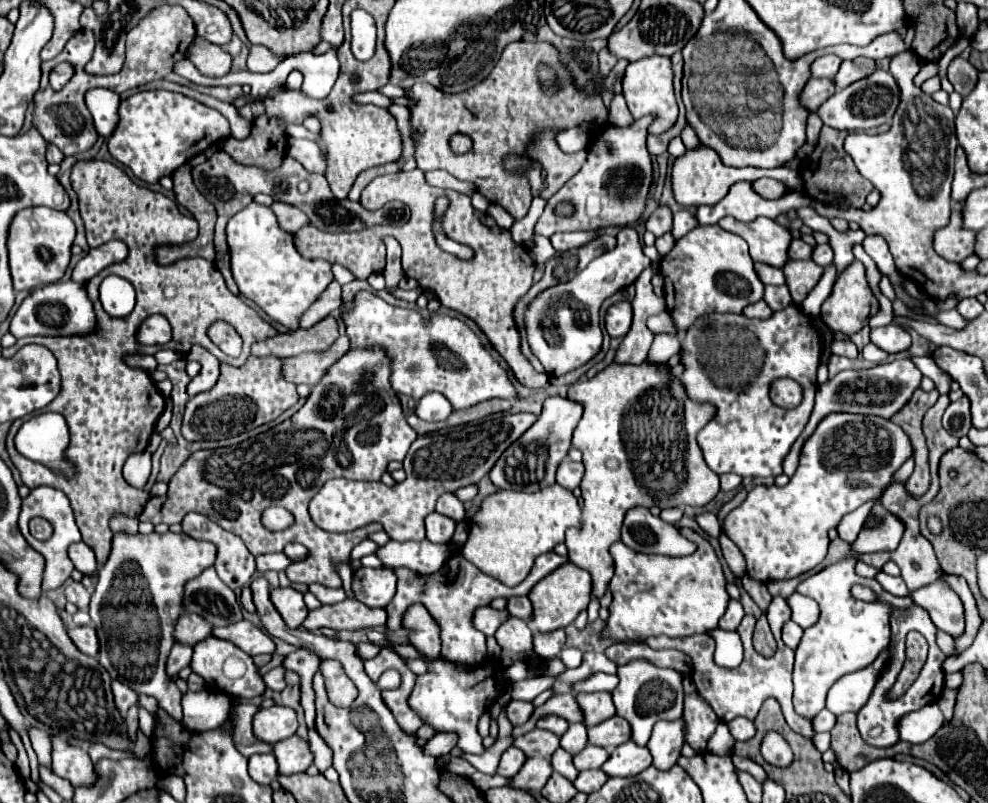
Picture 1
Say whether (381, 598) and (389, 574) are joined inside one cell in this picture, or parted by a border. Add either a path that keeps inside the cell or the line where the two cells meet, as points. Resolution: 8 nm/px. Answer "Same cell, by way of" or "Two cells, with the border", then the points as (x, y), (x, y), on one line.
Same cell, by way of (382, 591)

